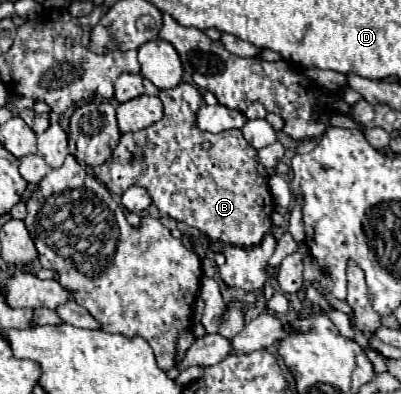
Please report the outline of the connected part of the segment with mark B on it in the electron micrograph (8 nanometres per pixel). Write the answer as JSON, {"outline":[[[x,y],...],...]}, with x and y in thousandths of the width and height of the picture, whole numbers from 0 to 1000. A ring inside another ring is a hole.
{"outline":[[[449,211],[434,226],[404,226],[394,246],[409,261],[409,297],[379,322],[309,338],[284,393],[234,429],[239,454],[284,495],[304,495],[329,470],[359,475],[404,546],[424,546],[524,607],[599,627],[648,617],[678,581],[683,505],[638,378],[594,327],[534,343],[489,322],[489,282],[504,261],[489,216]],[[504,363],[524,363],[524,378],[509,378]]]}

